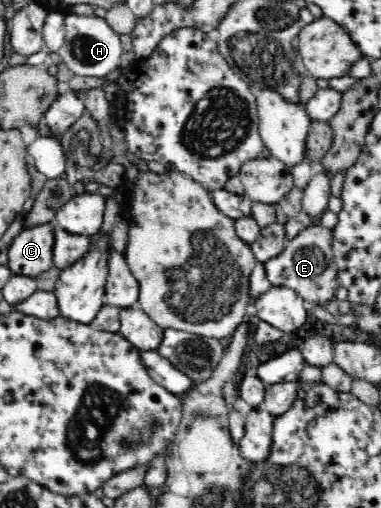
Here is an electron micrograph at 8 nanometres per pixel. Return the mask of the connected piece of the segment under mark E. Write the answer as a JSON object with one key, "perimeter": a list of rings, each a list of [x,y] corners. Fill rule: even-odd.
{"perimeter":[[[318,223],[310,225],[292,240],[288,240],[282,253],[263,262],[272,286],[285,286],[296,291],[306,301],[310,310],[315,304],[323,307],[327,301],[334,300],[341,286],[338,282],[338,265],[334,265],[331,235],[332,229]]]}

